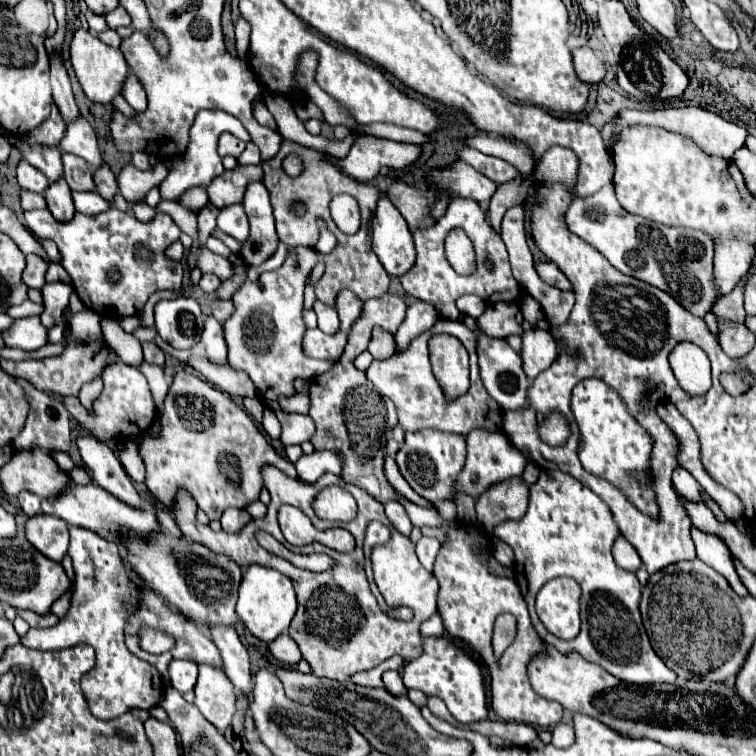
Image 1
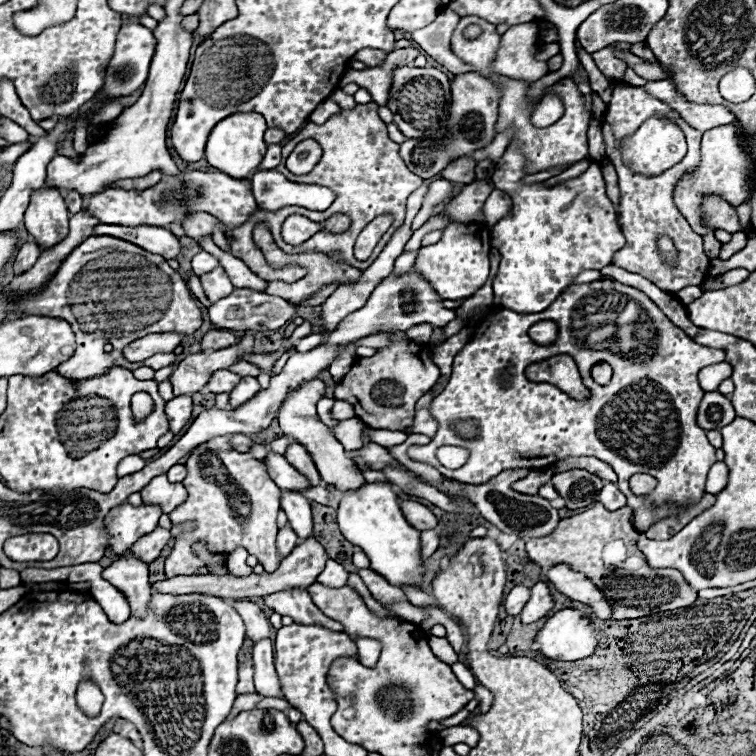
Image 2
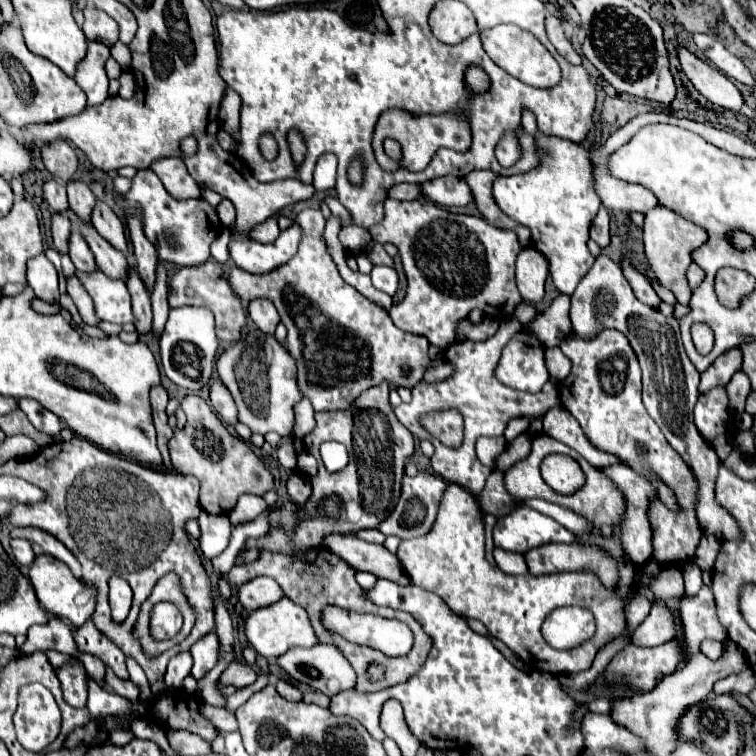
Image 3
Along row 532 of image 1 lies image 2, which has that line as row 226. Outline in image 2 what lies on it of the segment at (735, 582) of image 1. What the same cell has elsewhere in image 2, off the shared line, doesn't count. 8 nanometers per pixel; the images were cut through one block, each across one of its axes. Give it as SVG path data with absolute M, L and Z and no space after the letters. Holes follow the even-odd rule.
M724 124L720 128L712 128L704 132L700 154L702 154L702 162L698 170L682 176L682 180L676 184L674 202L680 208L680 212L686 216L694 232L704 236L704 232L708 232L708 228L704 226L704 214L702 214L704 196L714 194L714 196L720 196L722 200L728 200L728 204L732 204L734 208L740 206L752 194L748 180L752 176L754 163L744 148L744 140L738 124Z

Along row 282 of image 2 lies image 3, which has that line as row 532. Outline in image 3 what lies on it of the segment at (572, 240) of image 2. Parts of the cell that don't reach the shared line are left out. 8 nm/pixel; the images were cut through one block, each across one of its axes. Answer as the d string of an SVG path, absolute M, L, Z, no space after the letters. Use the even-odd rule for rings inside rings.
M518 506L512 514L498 518L494 526L494 544L508 552L522 554L522 548L534 548L550 542L574 542L574 534L556 520L528 508Z

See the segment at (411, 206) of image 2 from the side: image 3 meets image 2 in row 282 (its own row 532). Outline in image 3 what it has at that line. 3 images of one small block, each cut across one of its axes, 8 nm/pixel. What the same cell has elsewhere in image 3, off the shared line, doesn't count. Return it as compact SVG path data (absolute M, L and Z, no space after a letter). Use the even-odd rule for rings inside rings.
M358 530L354 536L360 540L366 540L366 542L374 542L374 544L382 544L386 540L386 536L380 534L378 530Z

